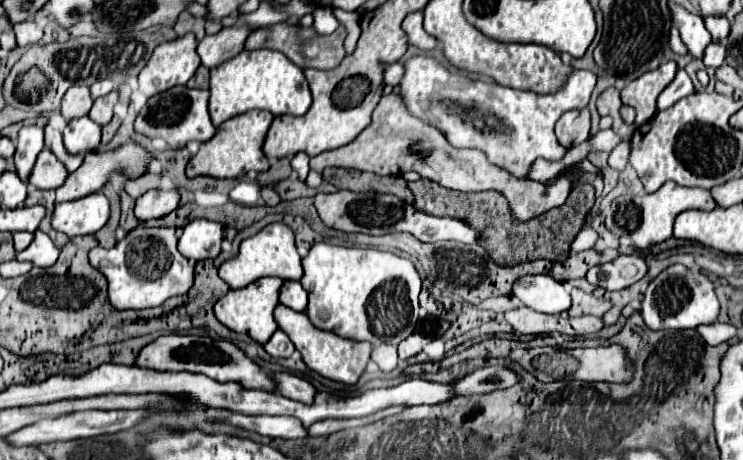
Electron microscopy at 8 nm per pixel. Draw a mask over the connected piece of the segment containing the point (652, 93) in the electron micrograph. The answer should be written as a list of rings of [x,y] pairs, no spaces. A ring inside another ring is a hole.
[[[664,62],[656,70],[632,80],[622,90],[622,102],[636,108],[636,128],[644,126],[656,114],[656,98],[674,80],[676,70],[676,62]]]

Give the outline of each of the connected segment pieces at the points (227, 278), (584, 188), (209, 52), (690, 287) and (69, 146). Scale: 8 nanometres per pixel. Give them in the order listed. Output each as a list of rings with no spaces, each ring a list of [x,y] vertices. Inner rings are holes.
[[[284,222],[268,224],[258,234],[242,240],[240,252],[220,266],[220,278],[230,288],[244,288],[264,276],[278,276],[282,280],[300,280],[302,278],[302,264],[300,264],[300,254],[294,244],[294,232]]]
[[[576,184],[568,196],[568,202],[560,208],[552,208],[550,212],[544,212],[528,222],[518,222],[512,218],[512,226],[504,230],[496,230],[496,234],[488,234],[488,242],[484,242],[484,234],[478,234],[478,244],[488,250],[490,258],[500,266],[516,266],[522,262],[532,262],[538,258],[546,258],[552,262],[564,262],[570,256],[570,244],[578,236],[578,232],[584,228],[584,220],[590,214],[594,206],[594,186],[590,184]],[[576,212],[582,212],[582,218],[576,216]]]
[[[232,26],[232,28],[222,28],[214,36],[204,36],[204,40],[198,44],[198,56],[204,66],[214,68],[230,58],[238,56],[244,48],[244,38],[248,36],[248,26]]]
[[[674,264],[660,272],[648,286],[640,314],[650,330],[684,330],[684,328],[698,328],[702,324],[716,322],[720,314],[720,302],[714,292],[714,284],[702,272],[692,272],[682,264]]]
[[[88,116],[74,118],[64,128],[64,146],[70,154],[84,154],[88,150],[96,150],[102,138],[102,128],[92,122]]]

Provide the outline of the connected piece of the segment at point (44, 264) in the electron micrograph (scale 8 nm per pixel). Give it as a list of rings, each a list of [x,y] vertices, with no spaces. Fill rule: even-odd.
[[[36,230],[32,244],[24,252],[20,252],[16,258],[28,260],[28,262],[32,262],[34,266],[40,266],[40,268],[48,268],[58,260],[58,254],[60,254],[60,250],[52,242],[52,238],[48,234],[44,234],[42,230]]]

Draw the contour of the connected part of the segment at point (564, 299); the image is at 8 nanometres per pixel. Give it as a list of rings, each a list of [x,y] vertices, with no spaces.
[[[548,274],[524,276],[524,278],[516,280],[512,294],[518,296],[528,308],[532,308],[536,312],[560,314],[572,306],[570,294],[564,290],[564,286],[560,282],[556,282]]]

